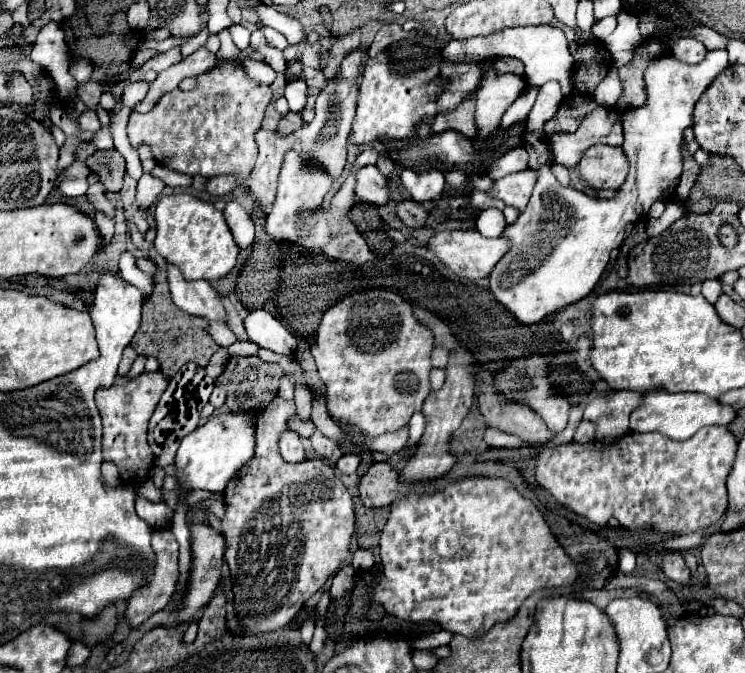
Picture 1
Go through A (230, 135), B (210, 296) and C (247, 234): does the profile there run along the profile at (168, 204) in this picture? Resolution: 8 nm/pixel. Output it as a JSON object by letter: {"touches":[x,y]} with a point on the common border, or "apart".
{"A":"apart","B":{"touches":[185,278]},"C":{"touches":[231,231]}}

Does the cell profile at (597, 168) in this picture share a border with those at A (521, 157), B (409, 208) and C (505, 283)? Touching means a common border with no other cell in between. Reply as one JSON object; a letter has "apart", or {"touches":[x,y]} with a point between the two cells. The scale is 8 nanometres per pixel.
{"A":"apart","B":"apart","C":{"touches":[627,170]}}

